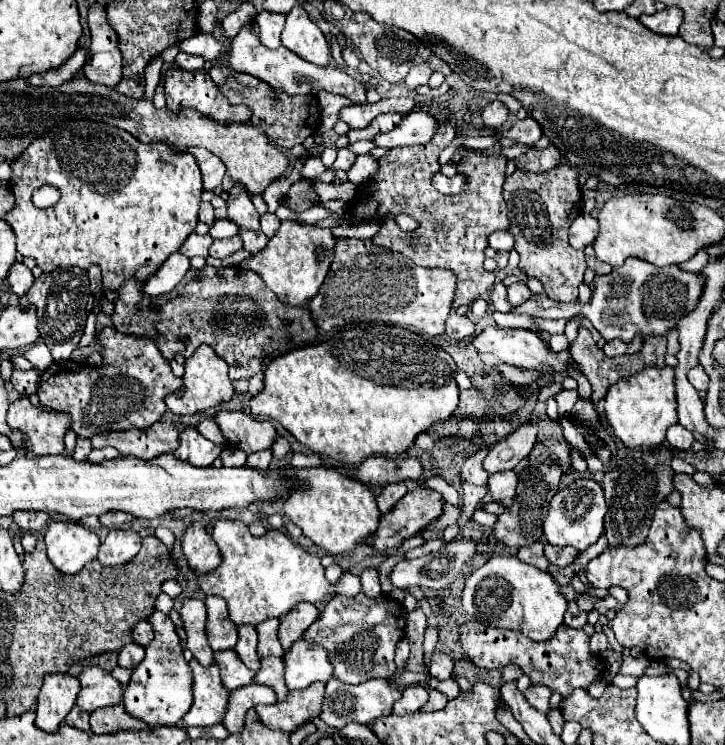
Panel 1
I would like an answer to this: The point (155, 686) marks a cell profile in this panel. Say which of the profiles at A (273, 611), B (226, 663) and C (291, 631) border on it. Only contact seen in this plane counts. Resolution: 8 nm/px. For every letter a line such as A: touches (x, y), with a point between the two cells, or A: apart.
A: apart
B: apart
C: apart

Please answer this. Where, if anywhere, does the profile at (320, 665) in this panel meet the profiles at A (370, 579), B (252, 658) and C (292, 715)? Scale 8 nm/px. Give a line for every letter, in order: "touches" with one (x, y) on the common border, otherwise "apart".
A: apart
B: apart
C: touches (307, 686)

